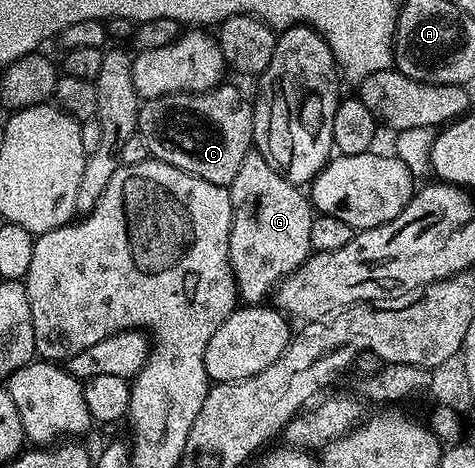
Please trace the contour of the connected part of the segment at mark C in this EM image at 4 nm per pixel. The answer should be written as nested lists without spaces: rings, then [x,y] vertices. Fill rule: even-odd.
[[[223,88],[185,95],[177,104],[168,104],[172,102],[164,98],[145,103],[139,114],[138,135],[146,142],[149,157],[206,182],[232,185],[242,158],[254,148],[252,109],[234,89]]]

